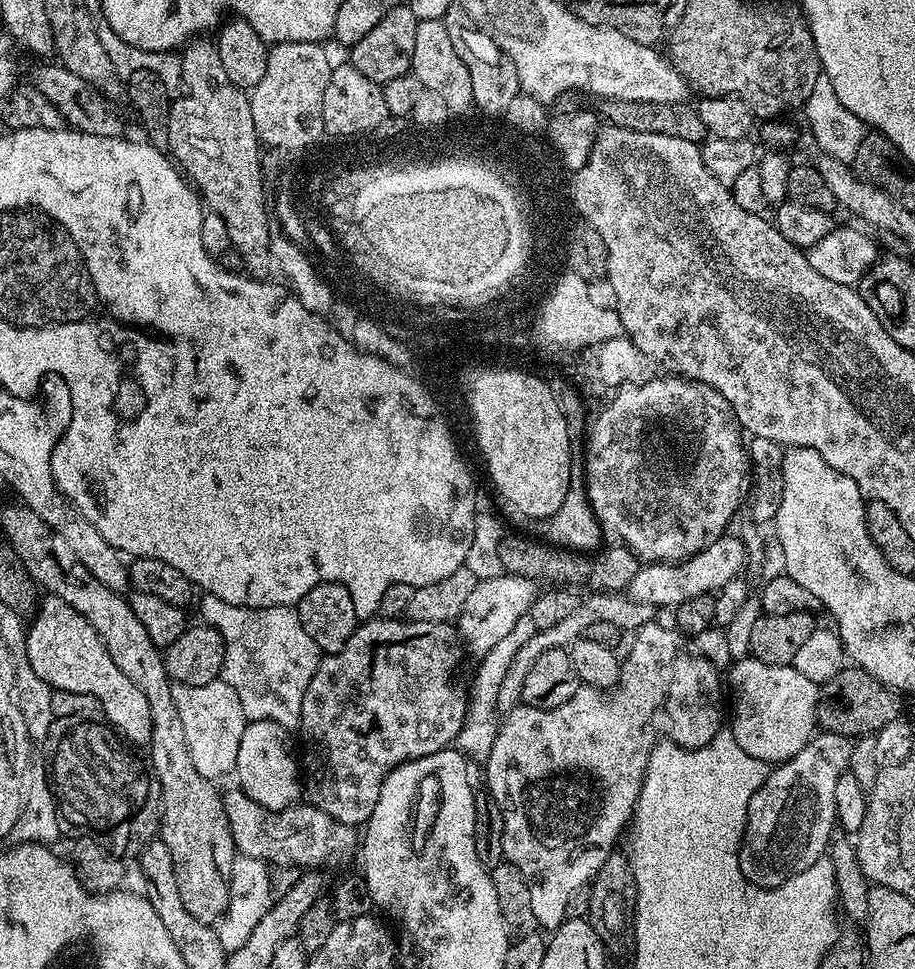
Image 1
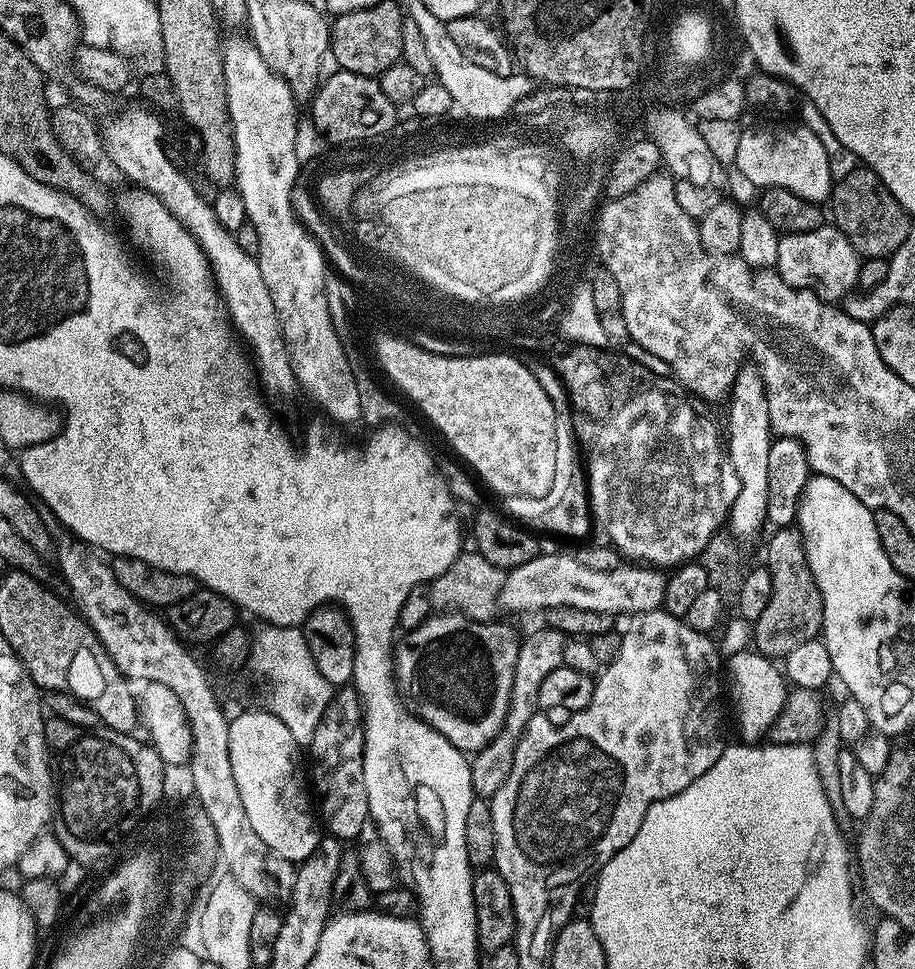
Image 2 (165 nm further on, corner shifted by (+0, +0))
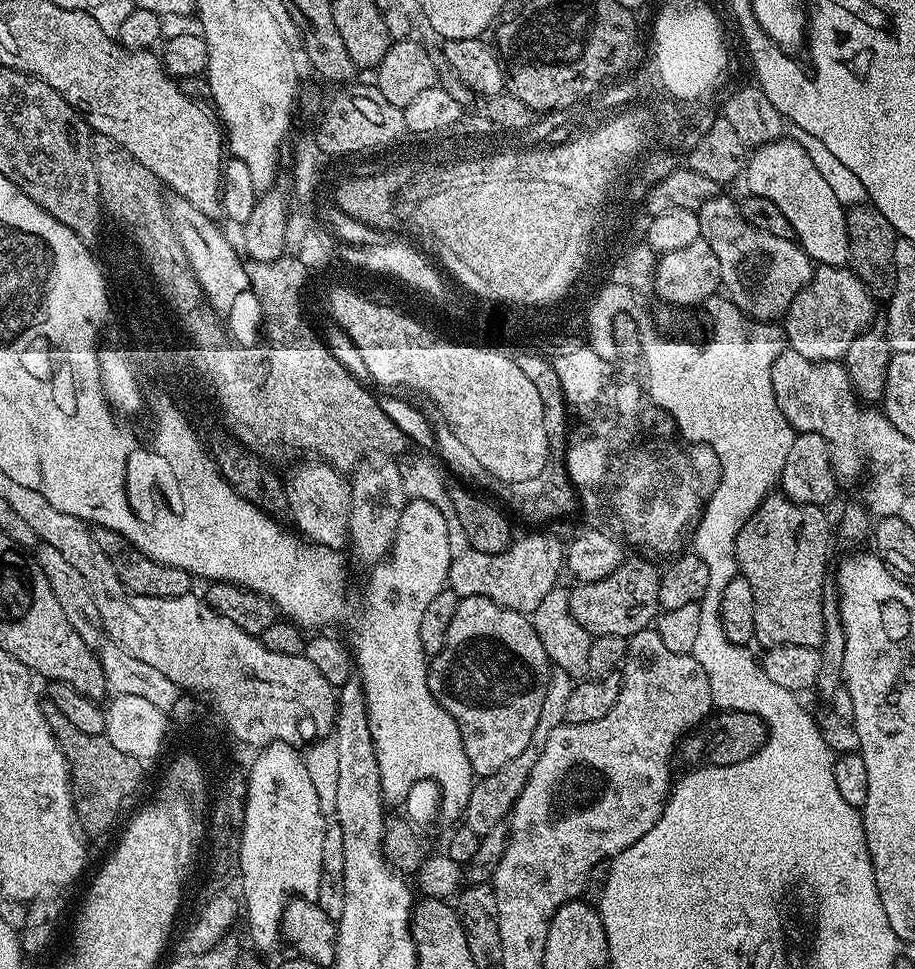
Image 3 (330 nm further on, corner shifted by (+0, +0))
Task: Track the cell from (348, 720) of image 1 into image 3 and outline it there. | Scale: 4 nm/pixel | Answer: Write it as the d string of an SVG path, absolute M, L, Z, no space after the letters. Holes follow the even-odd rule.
M481 596L461 599L454 618L450 618L450 630L446 630L446 642L442 650L437 656L431 657L428 685L438 706L442 706L442 710L454 718L462 734L466 758L470 758L470 766L477 777L489 776L494 774L494 770L502 770L506 762L518 758L518 754L530 746L534 726L538 726L538 718L546 702L548 682L553 676L554 665L548 659L531 619L525 613L498 606L498 602Z

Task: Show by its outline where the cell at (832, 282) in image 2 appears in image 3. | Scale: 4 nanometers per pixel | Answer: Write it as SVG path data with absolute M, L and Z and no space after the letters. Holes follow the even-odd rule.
M817 267L812 273L812 281L797 294L794 302L790 302L788 315L783 317L787 347L811 360L843 361L850 350L850 342L873 323L872 304L872 293L851 267Z

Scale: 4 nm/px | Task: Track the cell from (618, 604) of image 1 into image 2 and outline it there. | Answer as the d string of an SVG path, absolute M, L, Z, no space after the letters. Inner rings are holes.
M541 626L537 632L532 632L529 636L525 635L521 639L518 663L514 666L514 690L510 694L510 706L504 719L504 729L470 760L472 790L477 797L491 798L500 789L502 782L506 782L510 774L510 766L514 766L514 750L530 718L537 715L540 708L538 694L542 690L542 682L546 682L548 675L563 665L565 643L566 637L562 633L547 626Z

